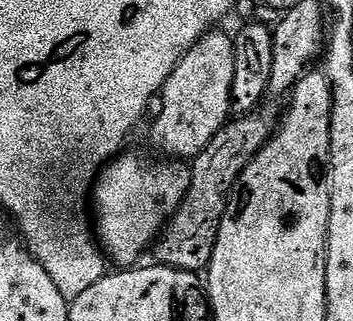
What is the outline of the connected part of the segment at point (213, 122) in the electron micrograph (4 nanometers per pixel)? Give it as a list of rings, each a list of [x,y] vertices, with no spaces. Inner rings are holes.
[[[212,30],[206,32],[200,40],[195,43],[191,49],[186,52],[181,58],[181,62],[177,62],[177,66],[173,70],[173,74],[169,74],[169,78],[165,82],[163,91],[161,93],[164,100],[164,109],[160,116],[153,120],[151,125],[151,140],[163,152],[168,152],[168,157],[171,158],[194,158],[197,154],[201,154],[201,150],[205,150],[205,146],[209,146],[209,142],[215,137],[219,131],[229,123],[229,117],[232,115],[233,109],[231,106],[231,91],[233,90],[233,74],[235,73],[235,42],[230,35],[226,36],[225,33],[219,32],[223,30]]]

